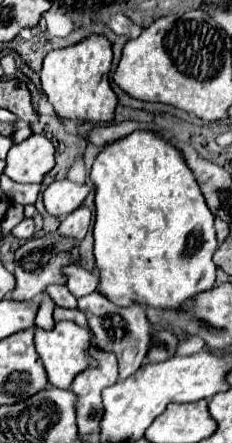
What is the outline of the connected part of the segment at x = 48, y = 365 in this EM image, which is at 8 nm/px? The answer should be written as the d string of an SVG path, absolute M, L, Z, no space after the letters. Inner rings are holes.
M67 320L57 322L53 326L53 330L43 330L43 328L37 328L37 326L33 330L35 330L35 348L37 348L37 354L43 362L43 366L45 366L49 384L57 386L57 388L69 388L73 378L79 372L83 372L87 366L91 366L91 360L85 354L85 348L91 340L89 330L77 326L75 322L67 322Z

